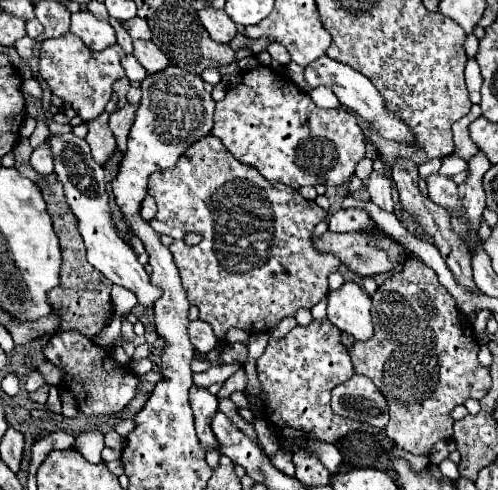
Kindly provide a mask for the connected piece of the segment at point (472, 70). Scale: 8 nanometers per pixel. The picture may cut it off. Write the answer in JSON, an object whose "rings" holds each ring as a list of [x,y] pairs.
{"rings":[[[469,60],[467,68],[465,68],[465,80],[467,80],[467,90],[471,96],[471,102],[481,102],[481,74],[479,74],[479,64],[477,60]]]}

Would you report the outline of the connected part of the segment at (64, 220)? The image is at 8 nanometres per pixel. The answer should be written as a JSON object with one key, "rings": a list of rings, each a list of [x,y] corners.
{"rings":[[[51,174],[47,180],[39,182],[43,198],[47,202],[47,212],[53,220],[53,230],[61,240],[61,254],[63,254],[63,264],[61,264],[61,284],[49,292],[49,304],[59,316],[59,330],[75,330],[83,332],[83,336],[91,338],[95,336],[111,318],[113,318],[113,308],[111,308],[111,298],[109,292],[113,288],[113,282],[109,282],[97,268],[87,264],[85,260],[85,246],[81,240],[81,234],[77,232],[77,220],[65,200],[63,188],[57,182],[55,174]]]}

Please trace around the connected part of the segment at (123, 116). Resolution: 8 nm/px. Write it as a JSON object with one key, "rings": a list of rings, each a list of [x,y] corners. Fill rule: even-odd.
{"rings":[[[125,104],[121,110],[115,110],[109,118],[109,128],[117,140],[117,148],[123,152],[125,150],[125,144],[127,144],[127,138],[129,138],[129,132],[131,132],[131,126],[133,126],[133,120],[135,120],[135,110],[137,106],[131,106],[131,104]]]}

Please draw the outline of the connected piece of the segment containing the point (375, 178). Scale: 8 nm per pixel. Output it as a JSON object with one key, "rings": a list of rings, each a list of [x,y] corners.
{"rings":[[[373,172],[369,182],[367,182],[367,190],[371,196],[371,202],[375,202],[379,208],[383,208],[385,212],[393,212],[393,200],[391,200],[391,184],[387,178],[383,178],[381,174]]]}

